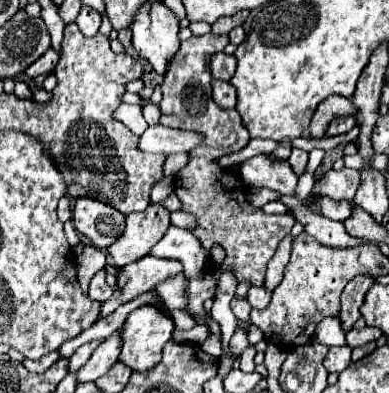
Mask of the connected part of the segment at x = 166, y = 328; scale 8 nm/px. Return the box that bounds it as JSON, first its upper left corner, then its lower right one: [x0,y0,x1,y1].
[118,306,174,372]

